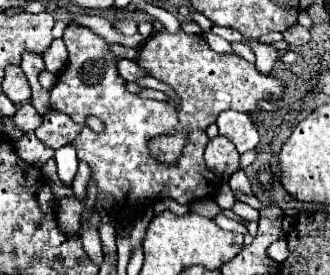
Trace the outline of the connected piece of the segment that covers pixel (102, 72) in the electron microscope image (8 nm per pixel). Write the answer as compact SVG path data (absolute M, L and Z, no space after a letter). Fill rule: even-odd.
M70 22L62 40L68 48L68 66L50 90L50 106L68 114L82 126L82 132L72 146L78 152L78 160L90 166L98 196L112 194L114 214L134 218L148 202L154 204L160 198L172 198L178 204L210 198L220 186L220 180L204 162L204 148L208 142L206 132L190 132L188 144L184 146L182 158L176 166L156 162L150 158L146 142L156 134L174 132L174 106L170 102L142 100L136 94L130 94L124 86L124 78L120 78L114 66L114 54L108 50L108 44L88 28ZM90 114L96 114L104 122L106 128L102 134L96 134L86 126Z

